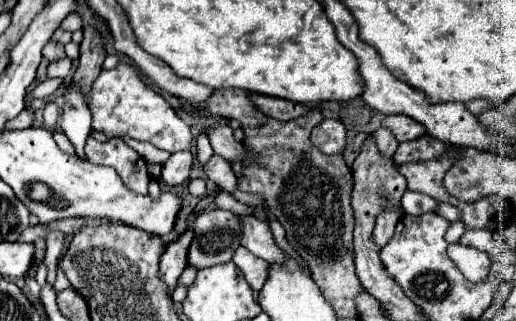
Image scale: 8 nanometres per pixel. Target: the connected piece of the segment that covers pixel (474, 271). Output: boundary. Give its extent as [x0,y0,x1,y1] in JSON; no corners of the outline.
[449,244,493,282]

